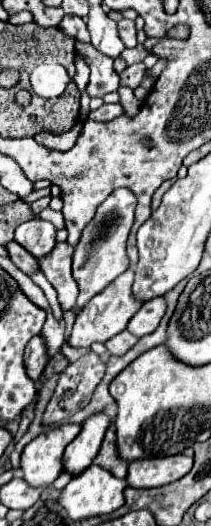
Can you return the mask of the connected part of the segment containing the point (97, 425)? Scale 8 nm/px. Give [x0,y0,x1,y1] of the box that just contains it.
[63,413,111,475]

